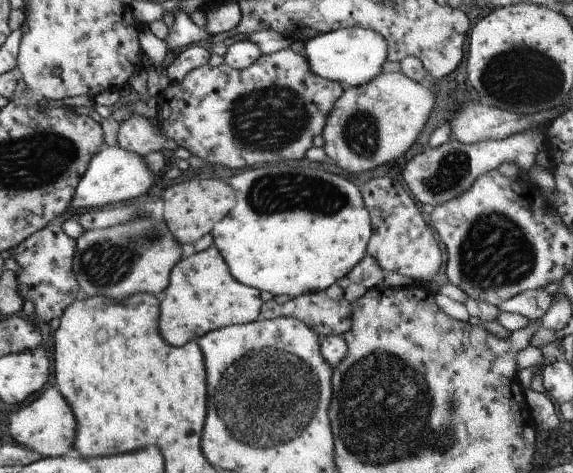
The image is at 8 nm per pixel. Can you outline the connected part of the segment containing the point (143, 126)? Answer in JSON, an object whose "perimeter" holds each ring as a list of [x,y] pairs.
{"perimeter":[[[134,115],[119,123],[117,144],[143,157],[160,150],[169,154],[179,148],[172,138],[160,136],[150,120]]]}

